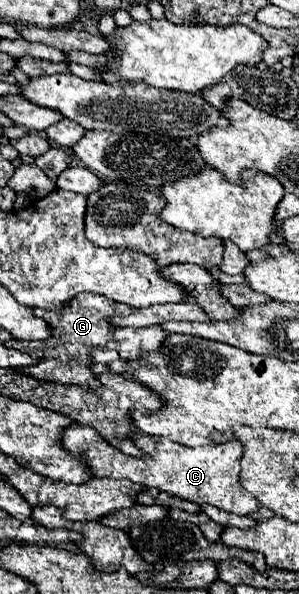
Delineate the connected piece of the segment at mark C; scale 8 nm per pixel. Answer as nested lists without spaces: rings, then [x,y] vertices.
[[[81,423],[65,429],[63,445],[71,453],[83,451],[87,457],[89,469],[95,477],[129,479],[135,483],[143,483],[147,487],[157,487],[173,497],[181,497],[199,505],[205,505],[205,503],[215,505],[235,515],[249,515],[263,507],[239,483],[241,459],[245,453],[245,447],[239,441],[227,441],[221,445],[207,445],[207,447],[187,447],[187,445],[173,443],[163,437],[151,437],[151,435],[137,435],[133,437],[133,441],[137,441],[139,449],[151,455],[147,459],[135,459],[131,455],[125,455],[123,451],[103,441],[103,437],[95,429],[91,429],[89,425],[81,425]]]

